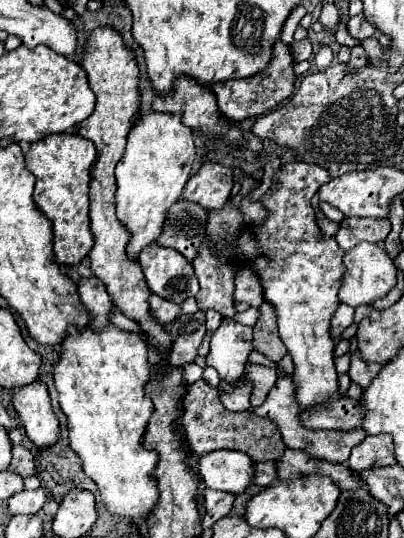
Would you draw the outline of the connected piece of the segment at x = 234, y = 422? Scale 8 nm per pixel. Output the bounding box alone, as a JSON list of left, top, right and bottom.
[182,380,286,462]

